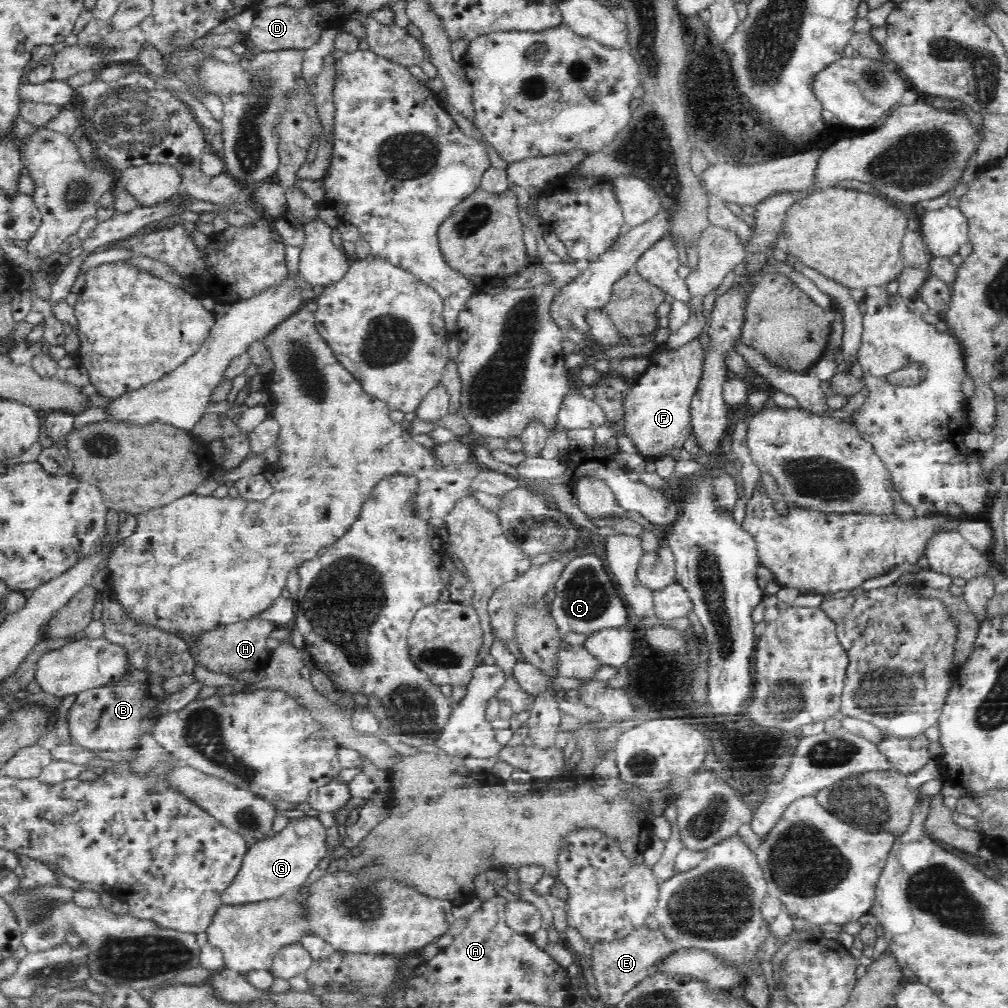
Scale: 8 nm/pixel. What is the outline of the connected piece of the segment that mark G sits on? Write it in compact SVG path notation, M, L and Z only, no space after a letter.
M304 815L292 819L282 832L262 842L250 843L234 881L221 894L224 905L248 905L270 899L300 888L327 854L326 830L318 817Z

